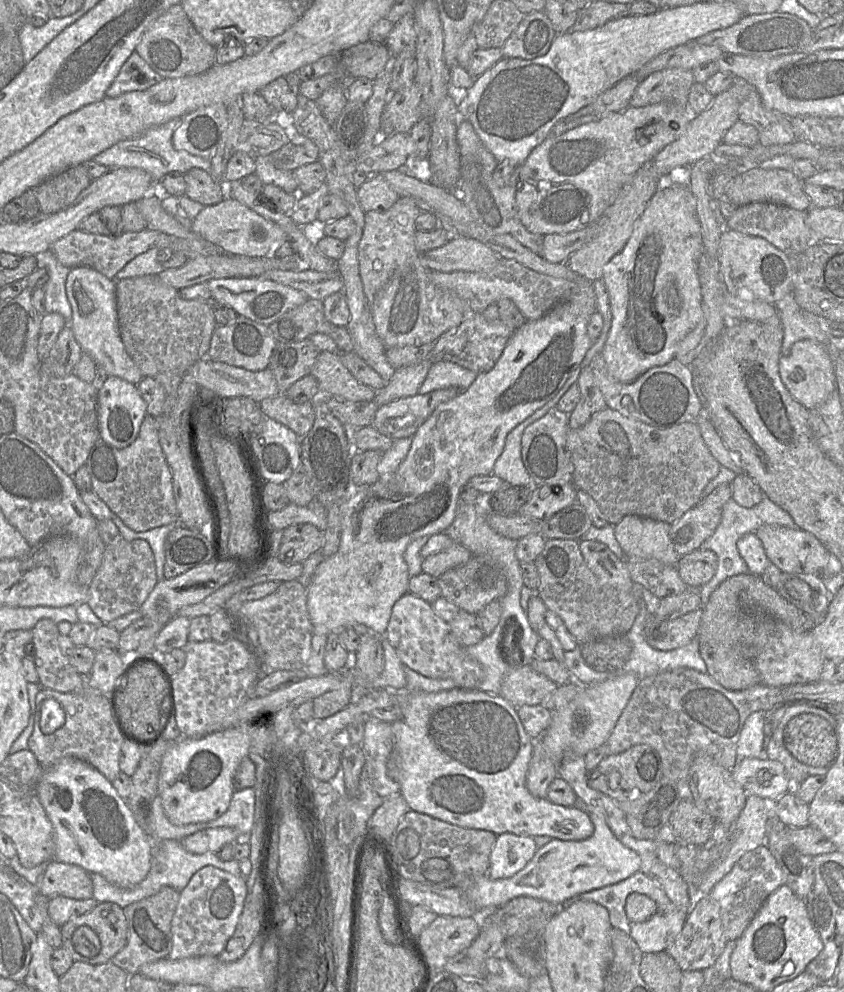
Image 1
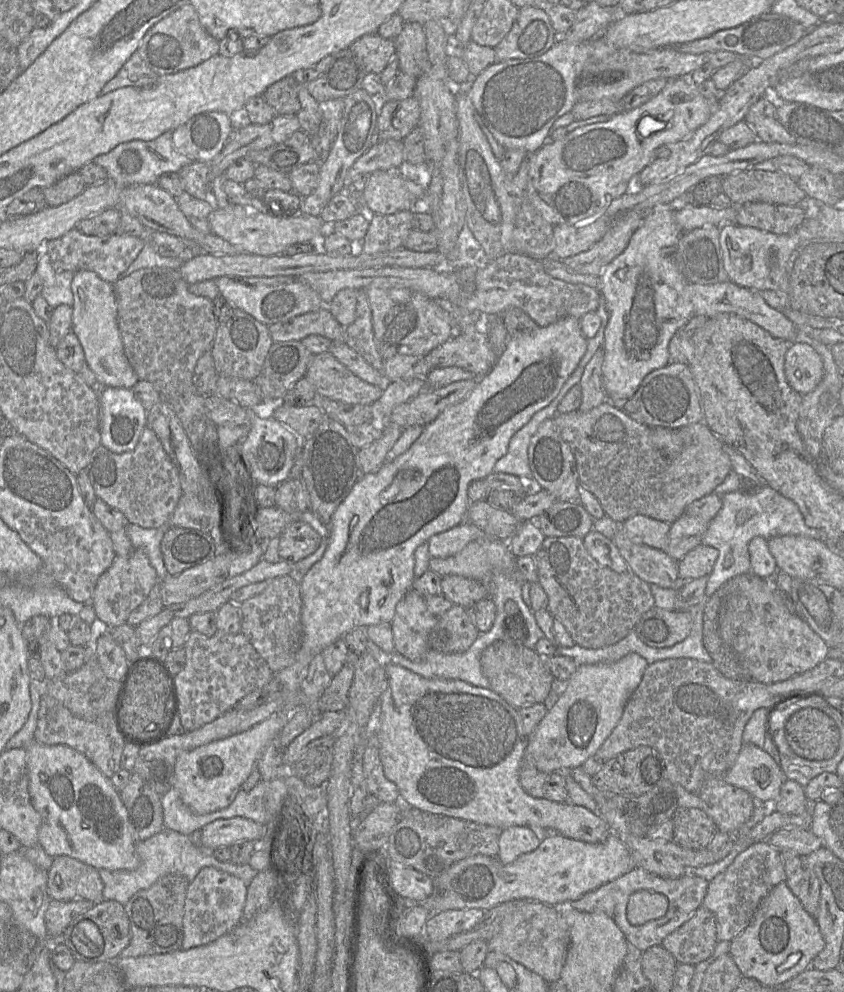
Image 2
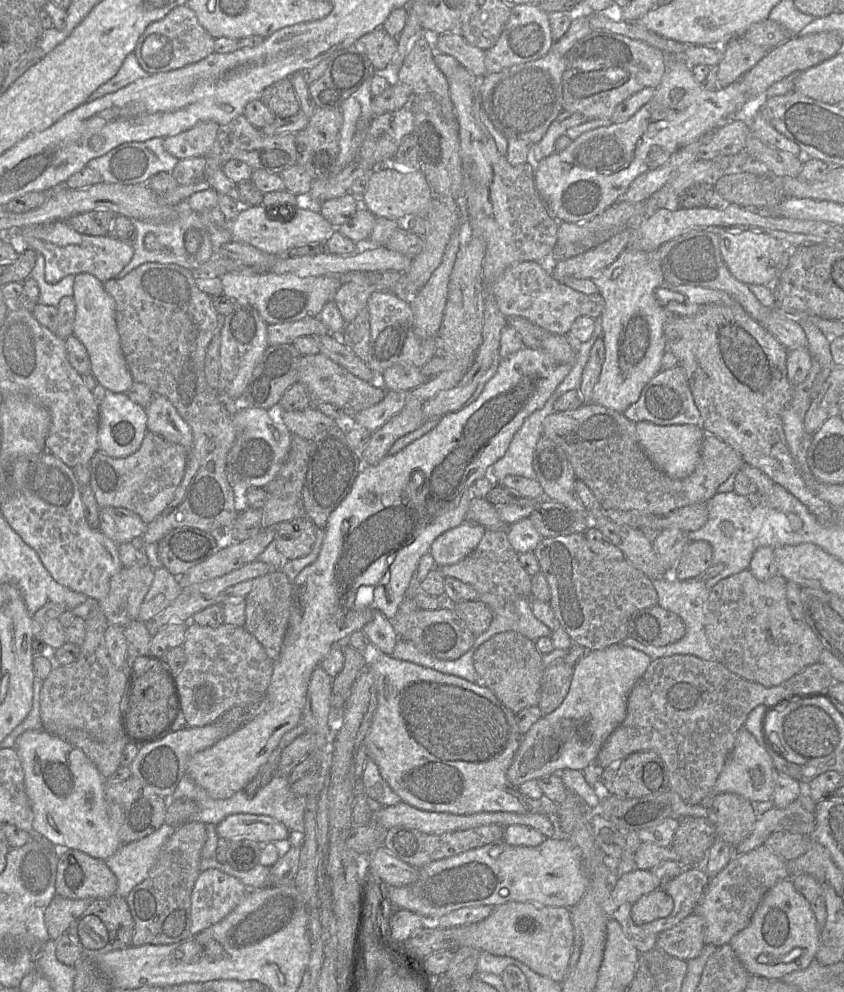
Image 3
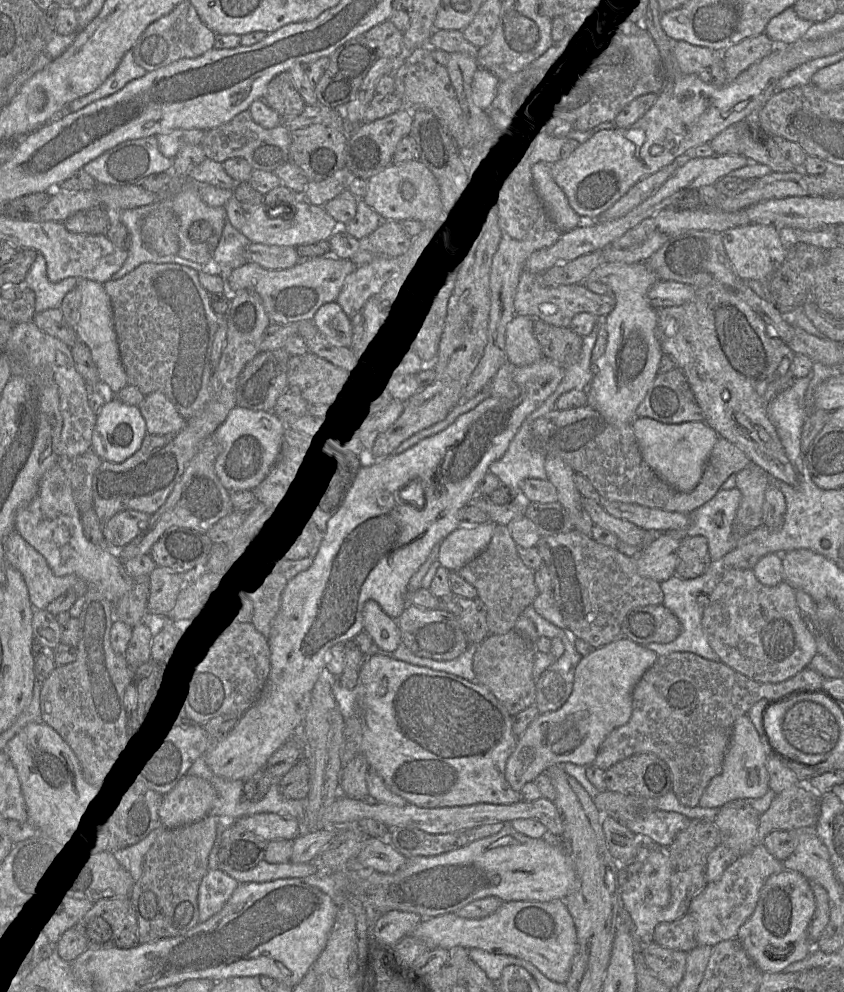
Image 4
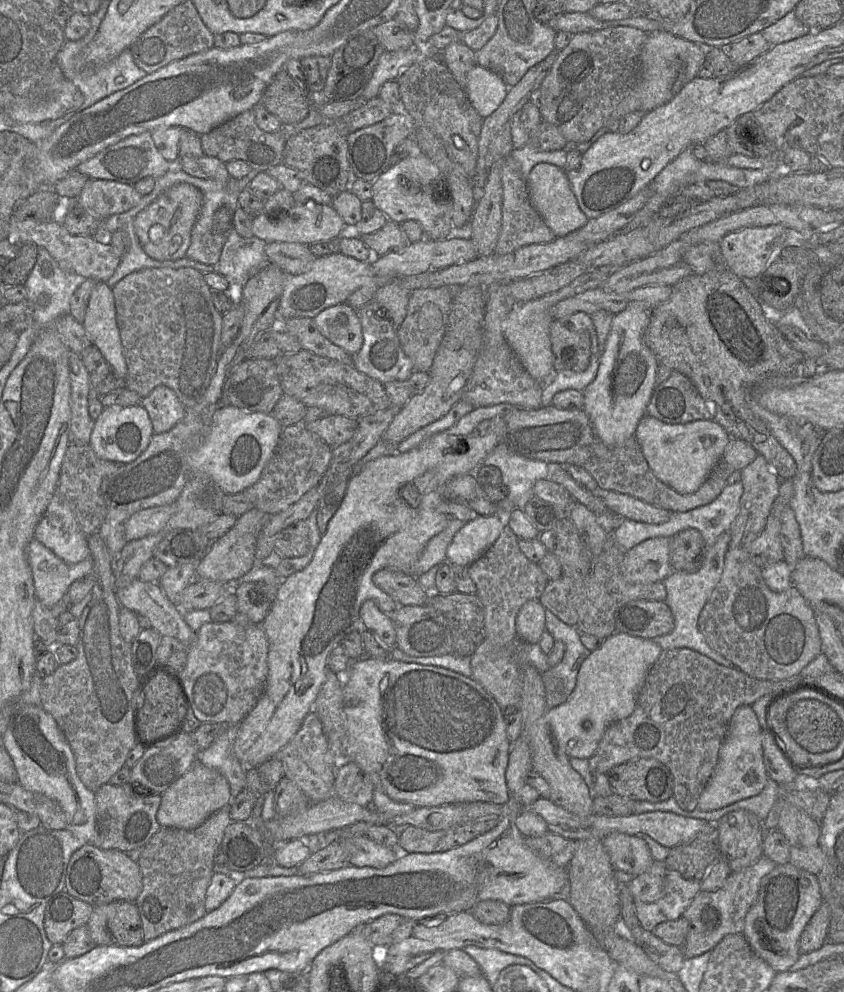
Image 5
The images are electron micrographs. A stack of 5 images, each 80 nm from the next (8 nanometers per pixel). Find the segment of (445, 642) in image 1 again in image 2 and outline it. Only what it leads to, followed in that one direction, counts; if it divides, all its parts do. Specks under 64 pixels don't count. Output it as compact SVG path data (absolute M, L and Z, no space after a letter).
M411 588L397 604L391 621L395 652L413 662L423 660L430 649L428 637L437 619L438 617L428 610L424 597Z

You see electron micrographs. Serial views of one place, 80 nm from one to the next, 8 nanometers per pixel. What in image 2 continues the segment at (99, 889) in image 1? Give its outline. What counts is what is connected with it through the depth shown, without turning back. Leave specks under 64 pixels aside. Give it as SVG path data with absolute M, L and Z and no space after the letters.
M164 828L146 840L137 841L135 849L140 861L135 870L98 869L103 882L102 899L114 900L125 905L135 893L149 888L164 876L181 875L191 883L199 871L208 866L241 879L247 886L259 872L248 864L237 865L232 862L218 861L213 855L213 850L203 848L200 845L200 831L195 831L190 836L186 836Z

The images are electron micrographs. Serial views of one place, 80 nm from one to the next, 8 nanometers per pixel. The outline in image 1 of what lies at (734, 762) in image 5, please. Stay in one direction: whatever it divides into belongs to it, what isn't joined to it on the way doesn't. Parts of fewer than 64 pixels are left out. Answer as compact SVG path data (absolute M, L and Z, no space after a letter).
M765 756L745 758L737 762L731 772L746 792L768 801L777 800L793 787L785 767Z

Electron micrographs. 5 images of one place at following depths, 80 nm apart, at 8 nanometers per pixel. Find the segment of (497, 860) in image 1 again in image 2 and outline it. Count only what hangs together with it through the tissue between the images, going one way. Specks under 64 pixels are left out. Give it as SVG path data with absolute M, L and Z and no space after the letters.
M510 826L503 829L499 838L497 858L502 864L510 864L520 855L538 848L541 841L528 826Z

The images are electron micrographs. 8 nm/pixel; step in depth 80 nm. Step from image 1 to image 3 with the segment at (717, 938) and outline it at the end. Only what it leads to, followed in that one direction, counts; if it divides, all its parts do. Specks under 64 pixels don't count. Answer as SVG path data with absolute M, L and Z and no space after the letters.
M692 913L673 928L659 933L656 947L670 957L689 961L699 956L705 947L705 930L705 920Z

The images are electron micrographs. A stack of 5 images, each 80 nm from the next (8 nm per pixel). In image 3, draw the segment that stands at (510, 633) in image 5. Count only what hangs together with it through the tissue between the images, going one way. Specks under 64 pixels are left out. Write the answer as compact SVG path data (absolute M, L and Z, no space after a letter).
M486 530L477 548L466 558L452 565L444 565L436 567L440 570L444 577L454 577L462 582L471 585L478 594L478 600L485 603L495 615L496 609L502 609L509 601L518 600L519 598L527 598L532 595L531 592L531 576L521 566L518 555L508 540L507 531Z

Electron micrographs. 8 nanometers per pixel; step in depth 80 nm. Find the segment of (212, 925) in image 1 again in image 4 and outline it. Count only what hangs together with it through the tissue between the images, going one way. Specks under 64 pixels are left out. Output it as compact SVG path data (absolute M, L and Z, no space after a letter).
M208 870L198 889L199 923L203 923L217 914L238 886L238 881L223 871Z

